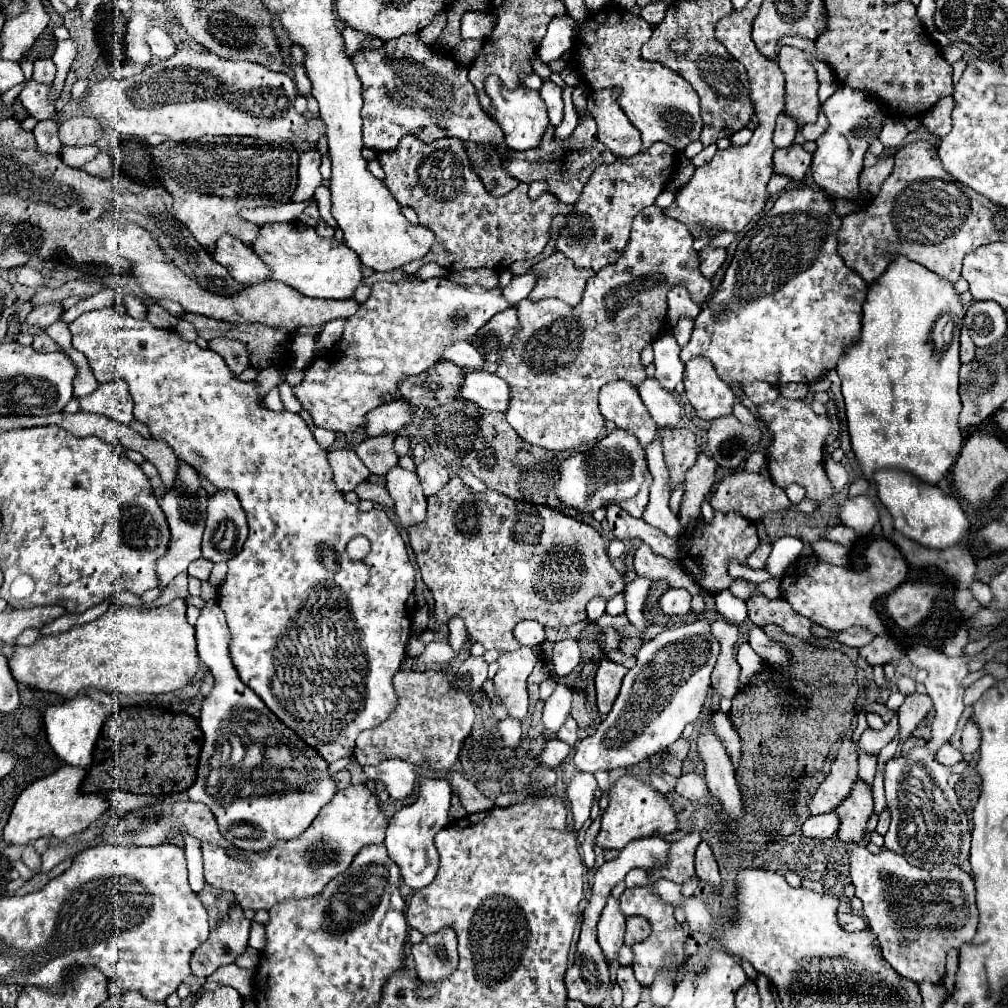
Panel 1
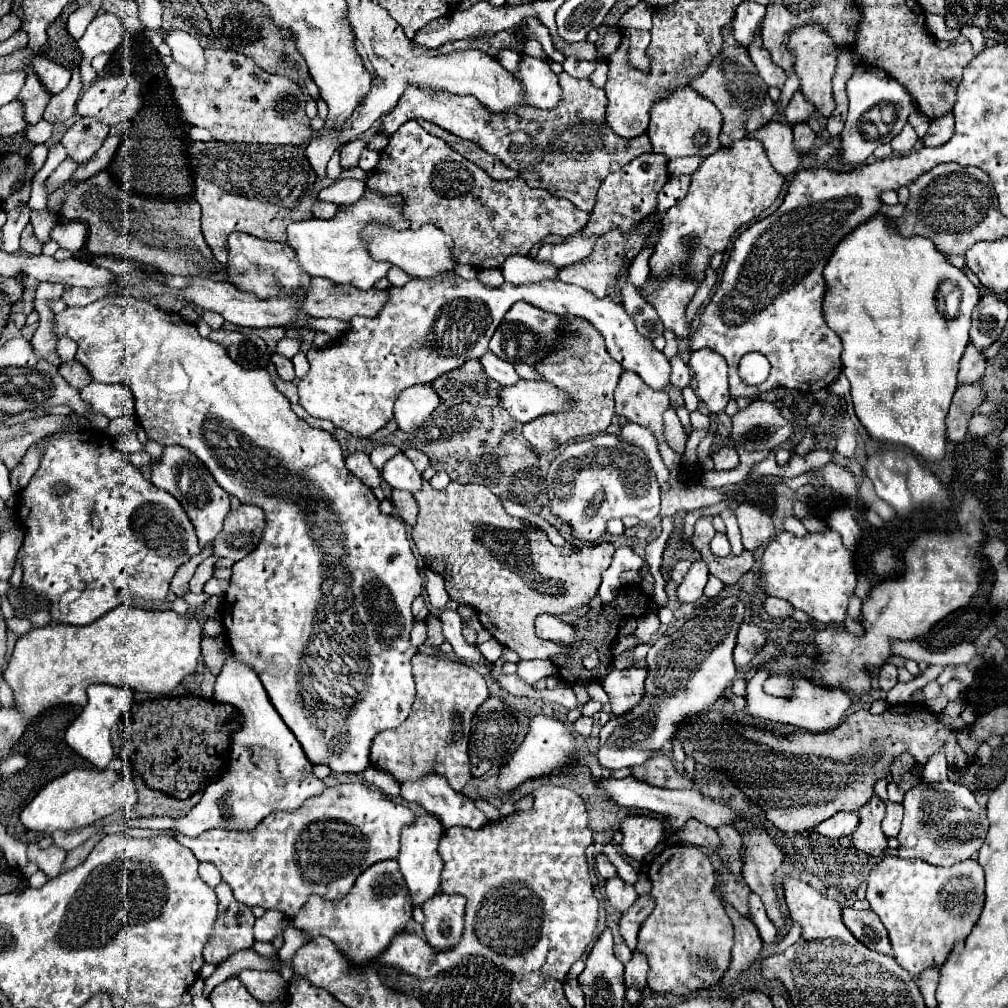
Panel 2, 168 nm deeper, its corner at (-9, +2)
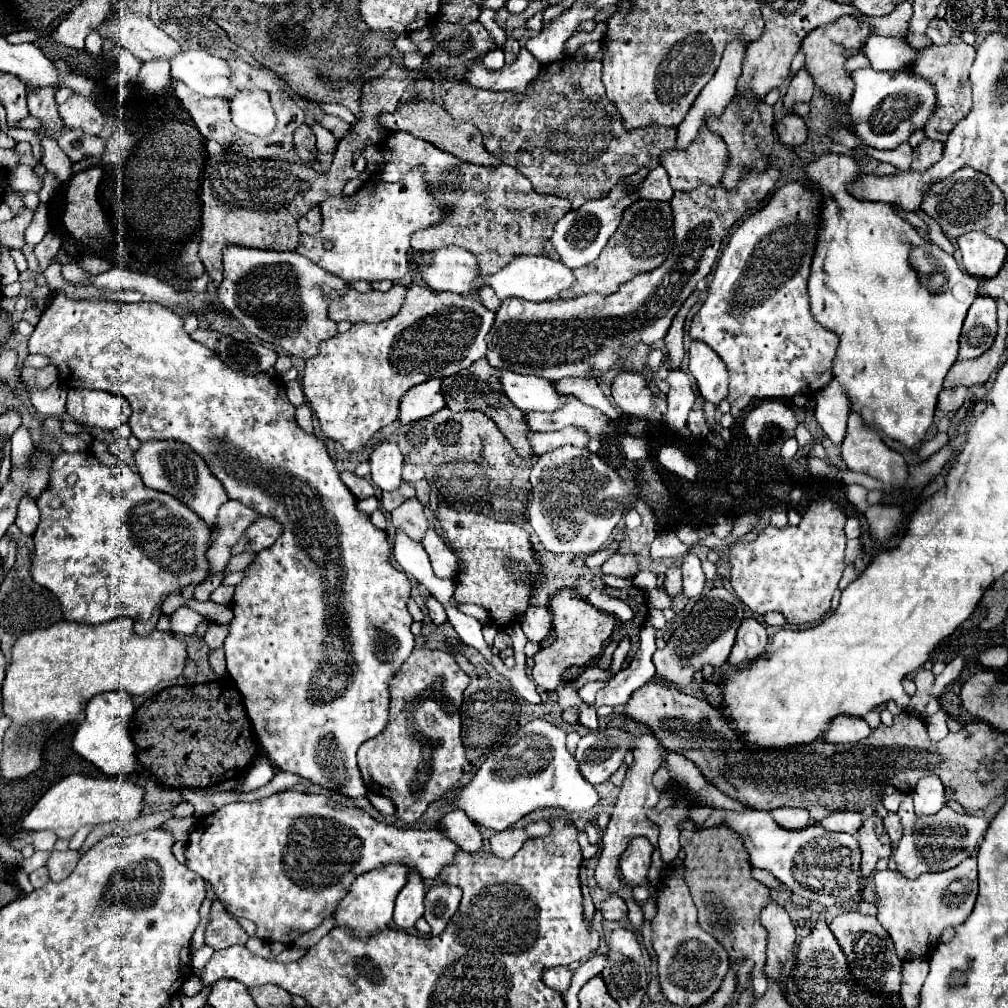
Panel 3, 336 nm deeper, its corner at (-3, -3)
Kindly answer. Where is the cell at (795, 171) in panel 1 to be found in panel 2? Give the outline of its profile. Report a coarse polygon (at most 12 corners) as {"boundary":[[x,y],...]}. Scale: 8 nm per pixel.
{"boundary":[[794,123],[794,145],[808,151],[816,133],[808,123]]}

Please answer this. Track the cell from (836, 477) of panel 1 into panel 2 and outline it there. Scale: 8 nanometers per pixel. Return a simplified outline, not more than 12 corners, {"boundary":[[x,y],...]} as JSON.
{"boundary":[[840,433],[836,451],[852,457],[856,449],[854,433]]}

